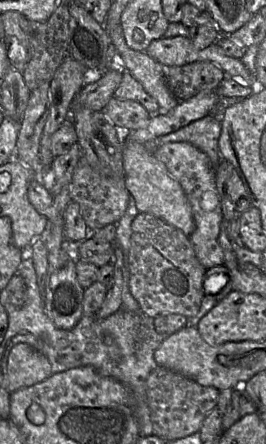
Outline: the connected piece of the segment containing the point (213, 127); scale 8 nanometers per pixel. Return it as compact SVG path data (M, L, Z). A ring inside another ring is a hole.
M212 112L202 119L192 122L173 133L155 138L143 145L153 152L166 143L188 142L204 152L213 167L216 168L221 159L218 148L220 133L220 116Z

